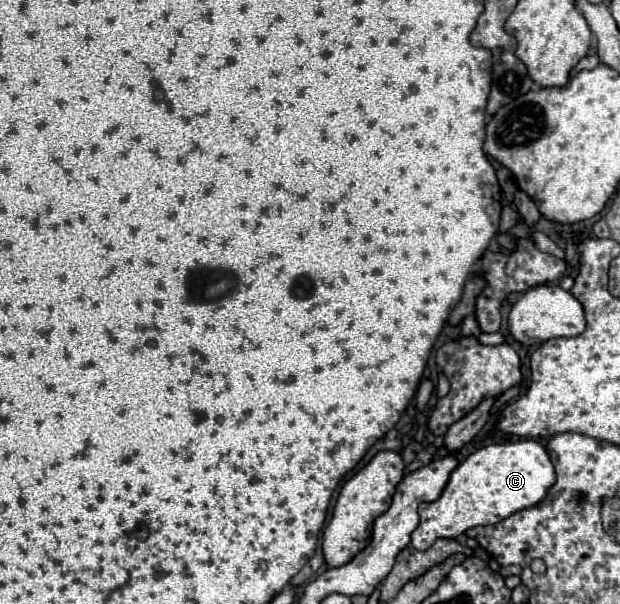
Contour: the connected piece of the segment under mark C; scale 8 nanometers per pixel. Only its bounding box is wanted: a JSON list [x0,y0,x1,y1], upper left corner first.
[411,440,555,550]

